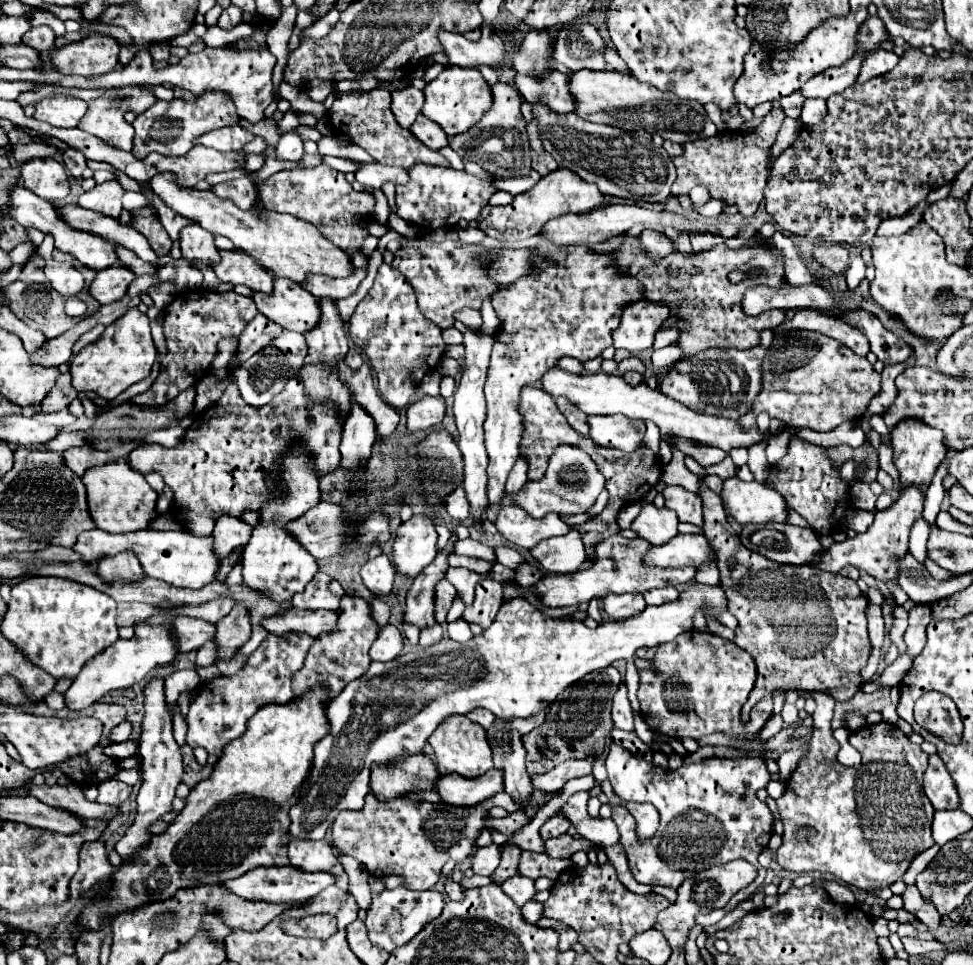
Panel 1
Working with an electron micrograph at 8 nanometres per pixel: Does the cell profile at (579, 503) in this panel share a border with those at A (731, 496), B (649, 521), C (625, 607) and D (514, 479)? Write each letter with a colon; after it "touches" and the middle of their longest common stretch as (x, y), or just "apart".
A: apart
B: apart
C: apart
D: touches (518, 491)

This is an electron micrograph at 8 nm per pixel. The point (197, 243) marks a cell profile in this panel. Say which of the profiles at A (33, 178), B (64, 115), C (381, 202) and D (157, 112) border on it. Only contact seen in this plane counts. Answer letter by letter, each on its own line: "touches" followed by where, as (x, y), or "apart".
A: apart
B: apart
C: apart
D: apart

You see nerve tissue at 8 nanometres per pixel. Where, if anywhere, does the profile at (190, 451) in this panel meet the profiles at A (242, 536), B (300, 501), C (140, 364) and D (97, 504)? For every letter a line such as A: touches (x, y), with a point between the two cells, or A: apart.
A: touches (223, 514)
B: touches (278, 466)
C: apart
D: touches (133, 467)

